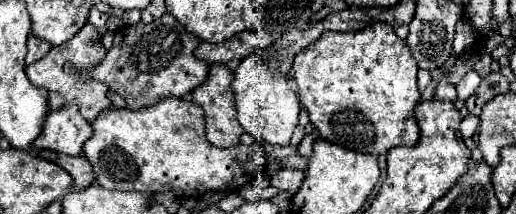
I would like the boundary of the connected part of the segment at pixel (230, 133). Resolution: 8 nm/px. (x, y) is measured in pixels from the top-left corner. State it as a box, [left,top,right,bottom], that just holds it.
[192,64,244,148]

